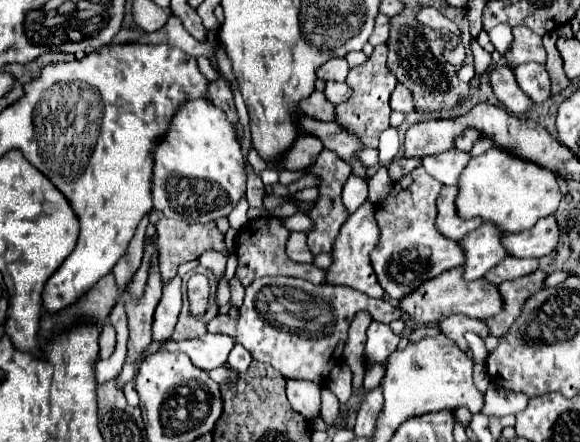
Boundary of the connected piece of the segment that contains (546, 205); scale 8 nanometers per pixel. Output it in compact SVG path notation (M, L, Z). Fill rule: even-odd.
M490 147L486 153L472 157L458 179L456 211L462 219L482 217L502 233L520 233L532 227L538 219L552 215L560 203L556 175L550 169L514 159L510 153Z

